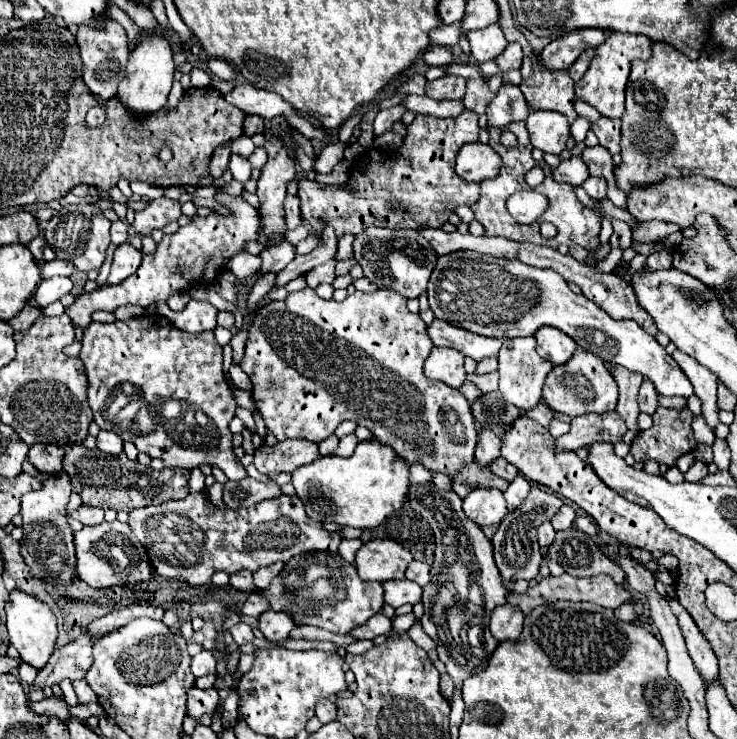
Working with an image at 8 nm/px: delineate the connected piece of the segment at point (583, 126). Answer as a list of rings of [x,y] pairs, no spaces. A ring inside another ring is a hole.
[[[577,118],[573,124],[571,124],[571,136],[575,140],[575,144],[581,144],[585,140],[585,134],[587,130],[591,128],[591,122],[585,120],[585,118]]]

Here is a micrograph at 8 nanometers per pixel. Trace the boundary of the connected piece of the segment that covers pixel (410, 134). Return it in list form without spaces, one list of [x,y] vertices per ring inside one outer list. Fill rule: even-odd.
[[[463,110],[457,118],[435,118],[435,116],[415,116],[413,124],[407,128],[405,144],[397,152],[383,152],[383,150],[367,150],[351,168],[349,186],[353,190],[335,188],[335,186],[323,186],[311,180],[299,182],[299,200],[301,200],[301,214],[305,222],[321,232],[325,224],[331,224],[337,232],[337,236],[343,234],[359,234],[367,224],[375,226],[391,226],[391,228],[441,228],[449,214],[457,206],[471,206],[479,200],[479,184],[465,182],[455,174],[455,158],[463,144],[477,142],[479,138],[479,126],[477,126],[477,114]]]

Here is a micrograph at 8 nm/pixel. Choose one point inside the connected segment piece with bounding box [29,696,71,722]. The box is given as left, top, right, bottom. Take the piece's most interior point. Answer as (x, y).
(55, 707)

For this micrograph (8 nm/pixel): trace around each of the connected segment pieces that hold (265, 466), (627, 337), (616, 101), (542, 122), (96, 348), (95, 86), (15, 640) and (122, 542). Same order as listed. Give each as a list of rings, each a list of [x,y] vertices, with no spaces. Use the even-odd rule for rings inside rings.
[[[285,440],[277,442],[275,446],[261,446],[255,450],[255,468],[261,474],[267,474],[271,478],[279,476],[281,472],[293,472],[299,466],[305,466],[319,458],[317,444],[311,444],[307,440]]]
[[[467,250],[451,252],[437,258],[427,296],[437,318],[473,334],[517,338],[533,336],[541,326],[553,326],[571,336],[583,350],[597,354],[601,360],[643,374],[663,396],[689,398],[693,394],[687,376],[651,334],[637,328],[633,320],[613,320],[595,302],[583,294],[575,294],[553,270],[539,270],[517,260],[493,258]]]
[[[619,32],[609,34],[605,44],[595,48],[595,58],[589,66],[589,72],[575,84],[575,94],[579,100],[591,104],[599,114],[607,118],[621,118],[623,116],[623,102],[625,102],[625,84],[629,78],[629,68],[633,60],[649,60],[651,58],[651,40],[647,36],[625,36]]]
[[[533,110],[527,118],[527,130],[531,136],[531,144],[543,152],[561,154],[567,148],[569,122],[559,112]]]
[[[143,314],[129,320],[115,320],[111,324],[91,322],[83,330],[79,358],[83,360],[89,378],[89,406],[97,426],[101,430],[117,432],[125,442],[133,442],[139,452],[163,460],[167,468],[193,470],[207,462],[209,466],[221,468],[229,480],[243,480],[247,474],[239,458],[233,454],[233,434],[229,432],[229,422],[235,416],[237,404],[231,388],[223,380],[221,352],[223,348],[215,342],[211,330],[191,336],[159,314]],[[123,382],[133,384],[135,392],[149,410],[151,432],[145,432],[137,426],[125,428],[115,424],[115,416],[109,408]],[[167,398],[197,406],[197,410],[207,416],[207,424],[199,420],[193,430],[177,430],[173,424],[165,424],[161,404],[167,402]],[[123,430],[129,430],[131,436],[125,436]]]
[[[107,18],[101,30],[95,30],[91,26],[79,26],[75,40],[79,46],[81,60],[83,60],[83,80],[85,80],[87,88],[103,102],[115,98],[117,86],[125,76],[125,64],[127,64],[127,56],[129,56],[125,28],[121,24],[117,24],[115,20]]]
[[[21,590],[11,592],[5,612],[7,612],[7,630],[9,630],[11,644],[17,648],[17,652],[21,654],[21,660],[25,664],[33,666],[35,670],[41,670],[49,662],[49,656],[55,650],[55,640],[57,640],[55,614],[51,612],[51,608],[45,602],[37,602],[33,596],[29,596]]]
[[[119,520],[101,522],[95,526],[85,526],[83,530],[73,534],[75,556],[77,556],[77,578],[89,584],[91,588],[111,588],[111,586],[133,586],[145,582],[153,576],[153,568],[149,564],[145,548],[133,536],[129,524]]]

